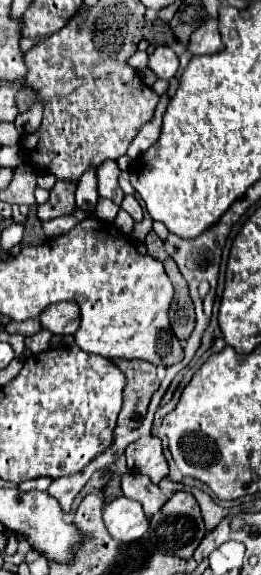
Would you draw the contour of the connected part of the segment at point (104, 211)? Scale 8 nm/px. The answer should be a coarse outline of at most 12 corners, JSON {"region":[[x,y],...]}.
{"region":[[102,196],[94,214],[100,220],[114,222],[120,206]]}

